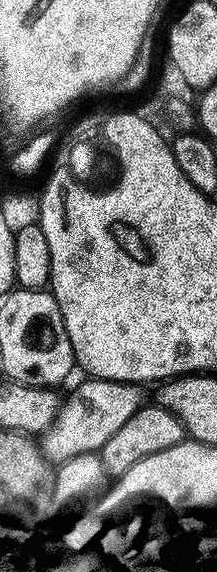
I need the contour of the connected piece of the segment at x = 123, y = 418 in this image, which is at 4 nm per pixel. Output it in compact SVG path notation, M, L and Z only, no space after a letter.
M85 379L74 389L70 401L61 402L58 418L41 434L42 453L51 463L61 463L76 455L98 453L136 415L136 411L144 404L143 386L129 381L100 381Z

